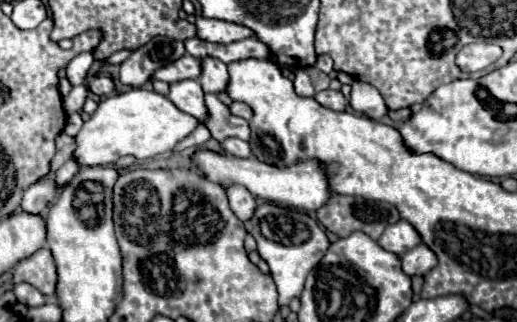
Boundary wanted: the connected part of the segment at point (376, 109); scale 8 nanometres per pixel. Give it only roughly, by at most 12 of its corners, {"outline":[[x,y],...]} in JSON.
{"outline":[[352,83],[350,105],[374,121],[388,113],[380,91]]}

